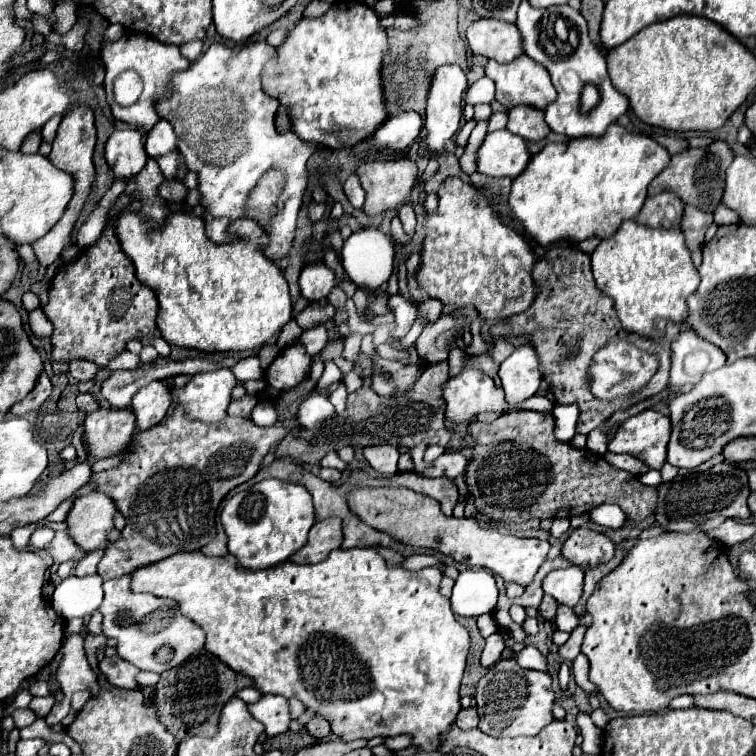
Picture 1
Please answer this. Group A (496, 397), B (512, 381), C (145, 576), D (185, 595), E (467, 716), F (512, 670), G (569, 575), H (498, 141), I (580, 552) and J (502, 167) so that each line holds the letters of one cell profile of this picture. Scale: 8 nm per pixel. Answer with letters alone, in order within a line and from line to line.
A
B
C D
E
F
G
H J
I

